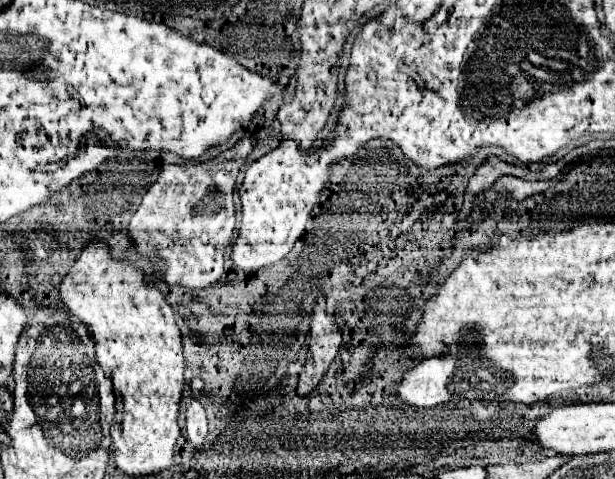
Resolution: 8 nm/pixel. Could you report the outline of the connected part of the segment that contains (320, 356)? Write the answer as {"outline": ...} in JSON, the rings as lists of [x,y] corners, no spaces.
{"outline":[[[325,294],[317,296],[317,304],[311,312],[311,324],[309,324],[309,346],[307,346],[307,360],[303,366],[303,372],[299,374],[299,396],[311,396],[317,392],[317,384],[321,382],[325,370],[337,356],[337,350],[341,346],[341,332],[335,322],[335,316],[327,314],[327,298]]]}

